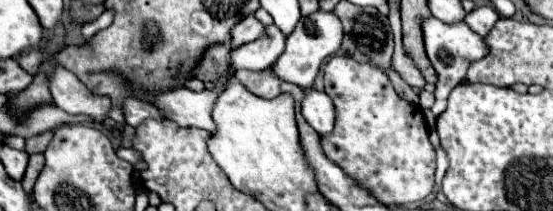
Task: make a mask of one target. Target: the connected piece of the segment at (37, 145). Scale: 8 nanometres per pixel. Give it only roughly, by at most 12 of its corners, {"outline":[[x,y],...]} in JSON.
{"outline":[[52,131],[28,137],[26,153],[44,153]]}

